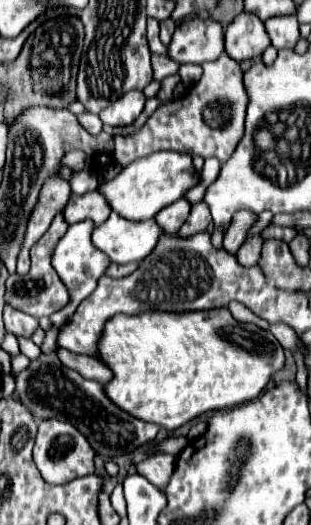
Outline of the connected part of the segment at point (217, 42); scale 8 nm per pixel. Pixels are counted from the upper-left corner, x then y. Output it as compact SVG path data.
M195 18L189 26L177 26L167 50L179 64L203 64L223 54L223 28L217 20Z

